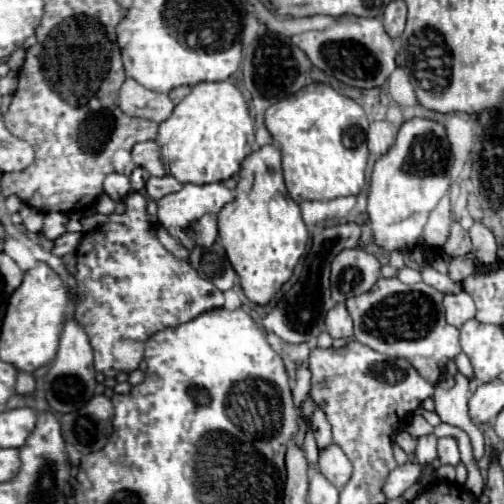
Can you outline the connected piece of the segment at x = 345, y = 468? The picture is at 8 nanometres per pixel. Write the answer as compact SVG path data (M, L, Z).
M330 443L328 447L324 447L318 453L318 469L338 489L342 489L352 475L352 465L350 465L346 453L336 443Z

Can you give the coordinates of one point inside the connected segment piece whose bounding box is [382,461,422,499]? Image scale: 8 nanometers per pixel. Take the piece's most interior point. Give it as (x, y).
(401, 478)

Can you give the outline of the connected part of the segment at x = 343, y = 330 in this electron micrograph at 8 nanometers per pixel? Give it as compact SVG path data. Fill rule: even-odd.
M344 305L334 307L326 315L326 331L330 333L332 339L346 339L346 337L354 335L352 317L350 317L350 313L348 313L348 309Z

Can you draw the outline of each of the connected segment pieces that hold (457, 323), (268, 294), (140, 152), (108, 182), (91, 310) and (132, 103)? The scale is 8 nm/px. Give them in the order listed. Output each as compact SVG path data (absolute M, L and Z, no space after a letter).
M466 291L460 293L446 293L444 297L444 309L446 309L446 321L454 327L462 327L466 321L474 319L476 305L472 297Z
M264 145L244 159L236 199L218 215L218 235L240 277L244 295L256 305L270 303L280 287L292 277L308 243L308 229L302 221L300 205L288 197L280 151L274 145Z
M156 141L136 143L132 149L132 159L136 165L144 167L150 175L156 175L156 177L166 175L166 169L160 161L160 147L156 145Z
M110 173L104 179L104 193L110 195L114 201L124 199L130 193L130 179L120 173Z
M130 193L124 199L124 213L110 213L108 221L100 225L92 235L86 233L78 245L78 289L76 289L76 319L84 325L94 349L94 367L106 377L114 377L120 371L138 369L144 357L144 343L158 331L184 325L198 315L224 307L224 293L216 289L208 279L202 279L196 269L176 259L156 237L154 227L148 223L146 197L142 193Z
M126 79L120 89L120 109L132 117L144 117L162 123L172 115L174 103L166 93L150 91L136 79Z

